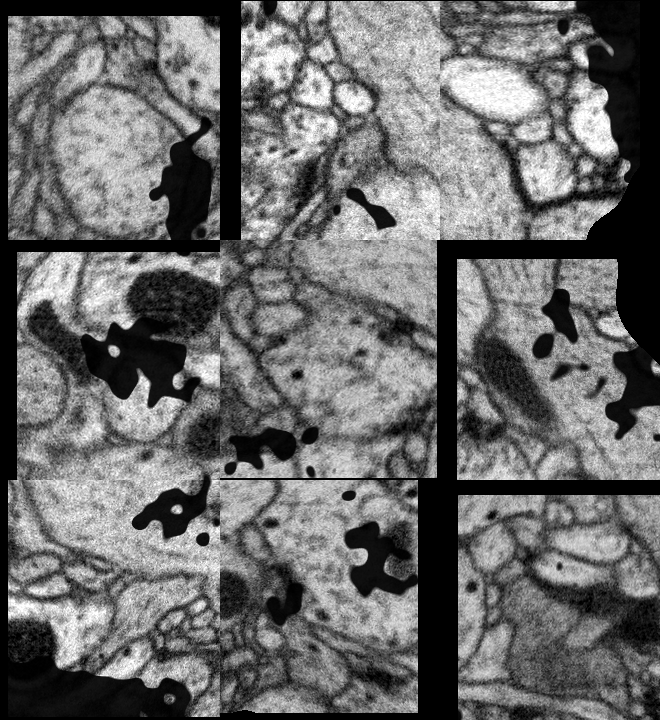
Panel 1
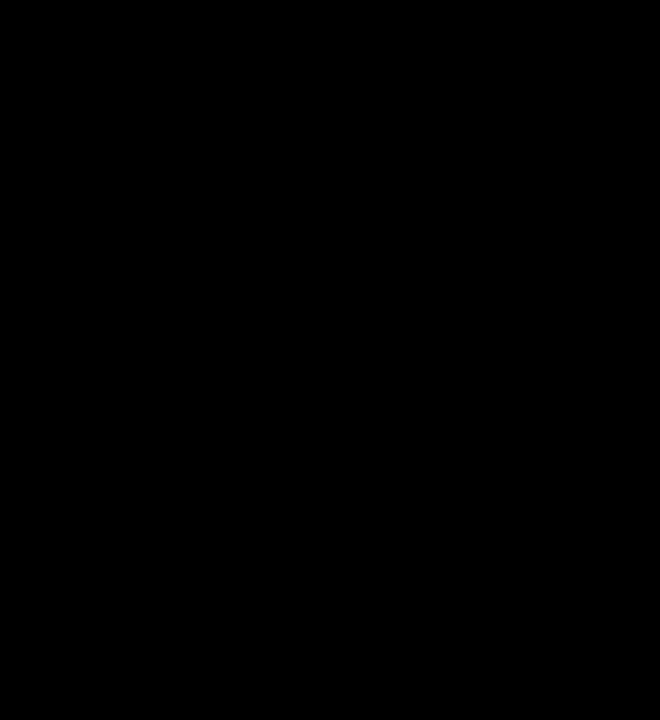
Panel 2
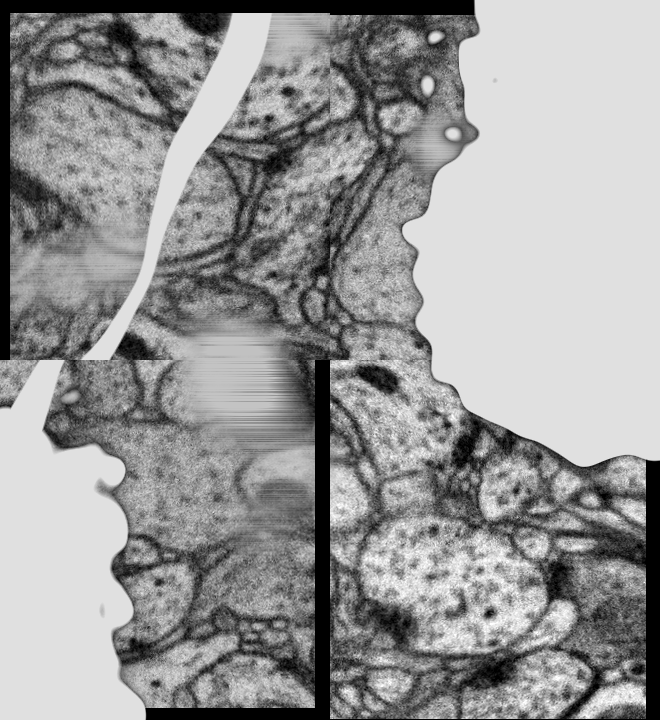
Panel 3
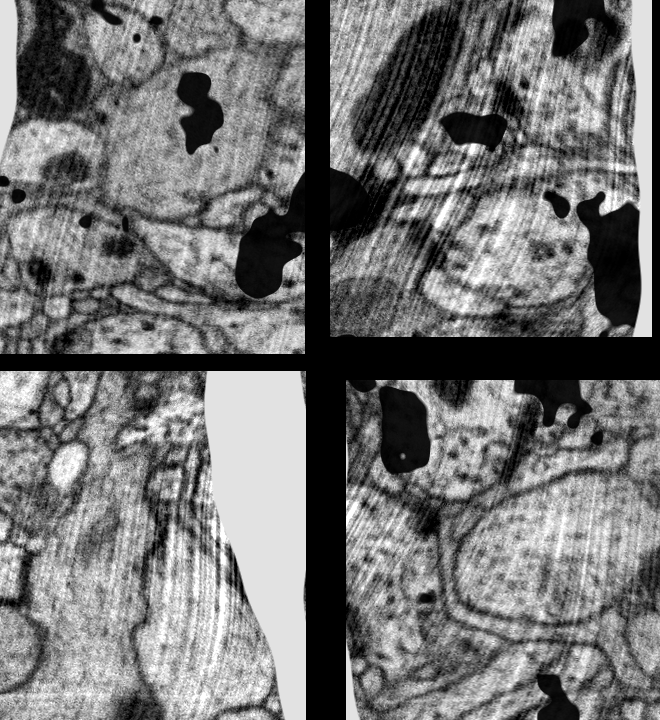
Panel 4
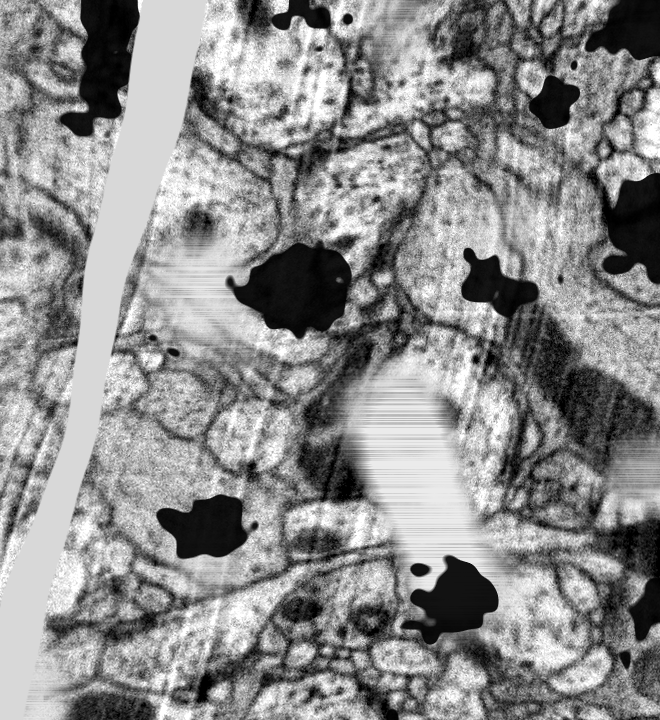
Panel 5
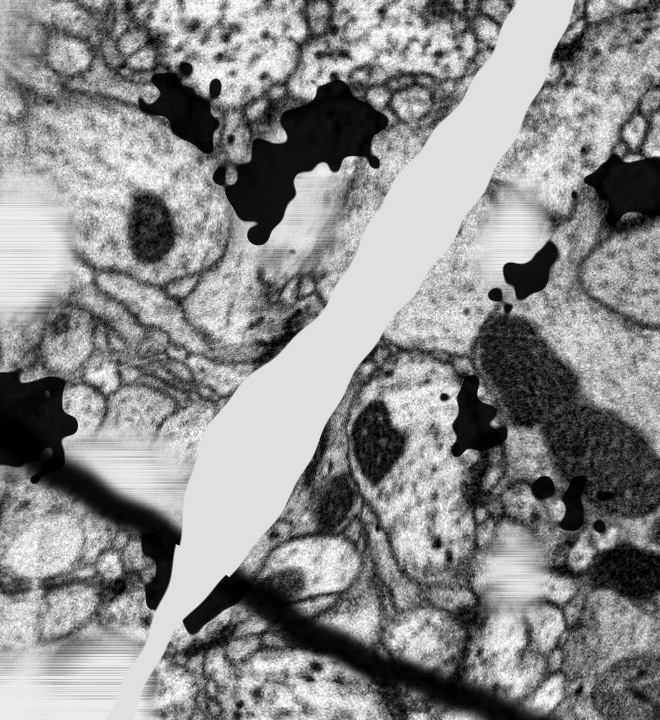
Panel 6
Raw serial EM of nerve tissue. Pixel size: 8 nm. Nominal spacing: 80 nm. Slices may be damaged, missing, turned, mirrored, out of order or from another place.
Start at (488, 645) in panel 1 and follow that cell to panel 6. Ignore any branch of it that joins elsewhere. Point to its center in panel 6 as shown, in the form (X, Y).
(542, 702)

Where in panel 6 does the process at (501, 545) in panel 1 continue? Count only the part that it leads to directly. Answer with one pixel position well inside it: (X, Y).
(546, 626)

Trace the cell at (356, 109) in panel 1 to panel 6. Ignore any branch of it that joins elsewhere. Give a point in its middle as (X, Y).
(413, 103)

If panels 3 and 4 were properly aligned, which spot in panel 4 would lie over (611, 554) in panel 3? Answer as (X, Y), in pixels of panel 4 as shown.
(366, 233)

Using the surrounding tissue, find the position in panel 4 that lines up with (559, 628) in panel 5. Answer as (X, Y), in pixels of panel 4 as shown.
(486, 251)

